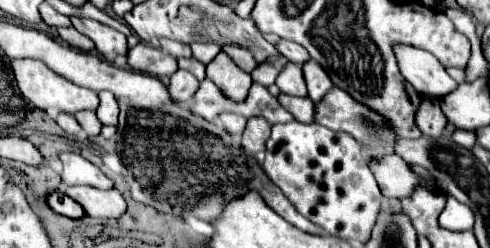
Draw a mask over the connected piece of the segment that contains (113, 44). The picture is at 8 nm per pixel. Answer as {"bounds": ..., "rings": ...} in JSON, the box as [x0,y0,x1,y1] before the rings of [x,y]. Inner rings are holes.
{"bounds":[72,16,128,62],"rings":[[[72,16],[72,26],[82,32],[84,36],[88,36],[94,44],[96,44],[96,50],[108,60],[108,62],[116,62],[120,58],[126,56],[128,52],[128,46],[126,46],[126,36],[116,32],[114,28],[110,26],[104,26],[96,20],[90,20],[90,18],[80,18],[80,16]]]}

